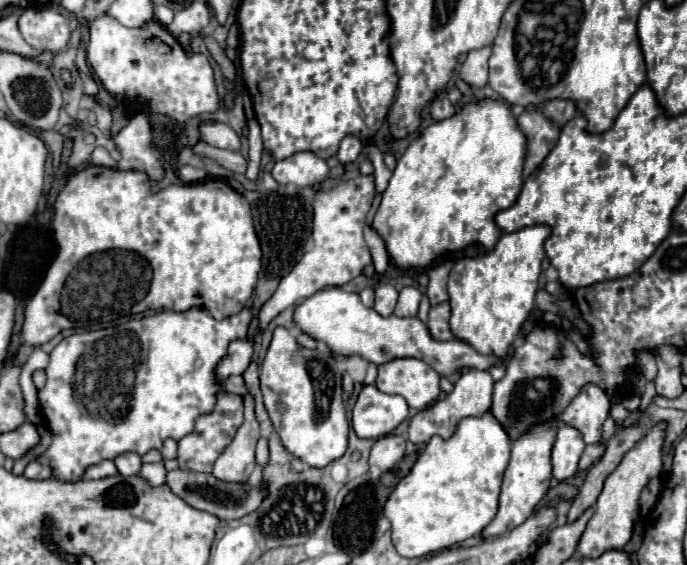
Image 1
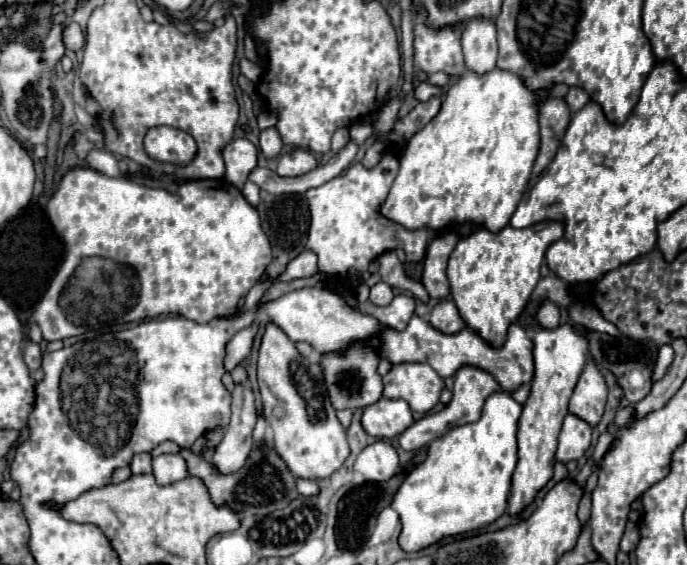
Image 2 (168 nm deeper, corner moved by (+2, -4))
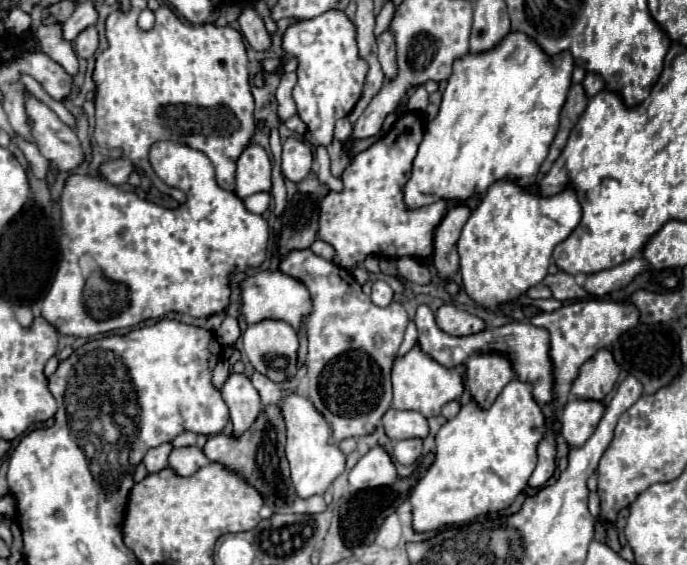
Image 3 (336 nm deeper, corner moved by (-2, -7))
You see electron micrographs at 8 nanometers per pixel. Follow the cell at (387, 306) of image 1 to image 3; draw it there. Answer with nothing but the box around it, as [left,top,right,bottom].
[372,281,394,307]

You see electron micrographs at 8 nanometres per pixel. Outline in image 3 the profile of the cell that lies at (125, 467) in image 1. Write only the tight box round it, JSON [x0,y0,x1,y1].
[144,443,172,473]

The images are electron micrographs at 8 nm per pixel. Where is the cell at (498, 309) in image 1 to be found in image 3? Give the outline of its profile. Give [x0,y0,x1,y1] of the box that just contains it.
[458,181,582,311]

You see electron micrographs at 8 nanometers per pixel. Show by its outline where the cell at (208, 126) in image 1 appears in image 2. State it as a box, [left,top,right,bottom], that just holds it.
[224,138,258,190]

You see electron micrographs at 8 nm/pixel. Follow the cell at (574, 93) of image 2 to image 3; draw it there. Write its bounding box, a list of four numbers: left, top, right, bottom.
[582,73,604,97]

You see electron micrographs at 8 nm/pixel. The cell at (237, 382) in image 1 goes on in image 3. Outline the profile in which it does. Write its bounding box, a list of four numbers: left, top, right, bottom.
[214,359,230,389]

